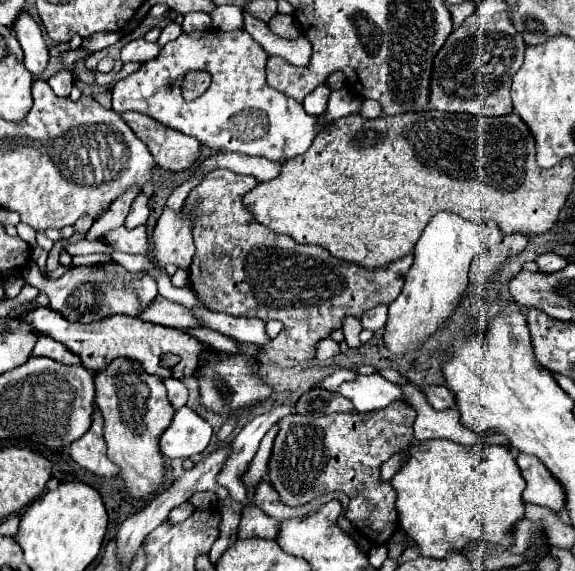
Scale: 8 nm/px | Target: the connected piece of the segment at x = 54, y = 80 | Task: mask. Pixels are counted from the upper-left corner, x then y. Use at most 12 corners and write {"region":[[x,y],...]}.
{"region":[[59,71],[47,83],[57,95],[69,95],[73,77]]}

